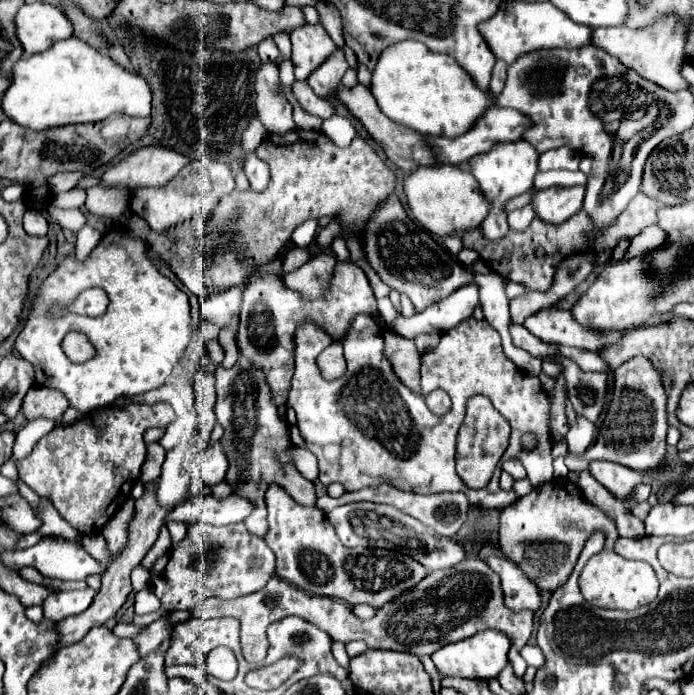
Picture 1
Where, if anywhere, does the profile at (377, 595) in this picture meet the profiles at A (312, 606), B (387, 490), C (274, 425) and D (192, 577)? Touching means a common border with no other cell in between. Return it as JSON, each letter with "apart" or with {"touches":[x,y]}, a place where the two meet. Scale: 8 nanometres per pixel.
{"A":{"touches":[311,594]},"B":{"touches":[320,508]},"C":{"touches":[284,491]},"D":{"touches":[267,545]}}

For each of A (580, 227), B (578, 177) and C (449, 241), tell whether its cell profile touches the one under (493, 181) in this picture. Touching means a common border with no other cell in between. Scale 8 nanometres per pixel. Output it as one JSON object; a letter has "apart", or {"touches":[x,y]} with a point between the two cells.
{"A":{"touches":[489,237]},"B":{"touches":[533,179]},"C":"apart"}

